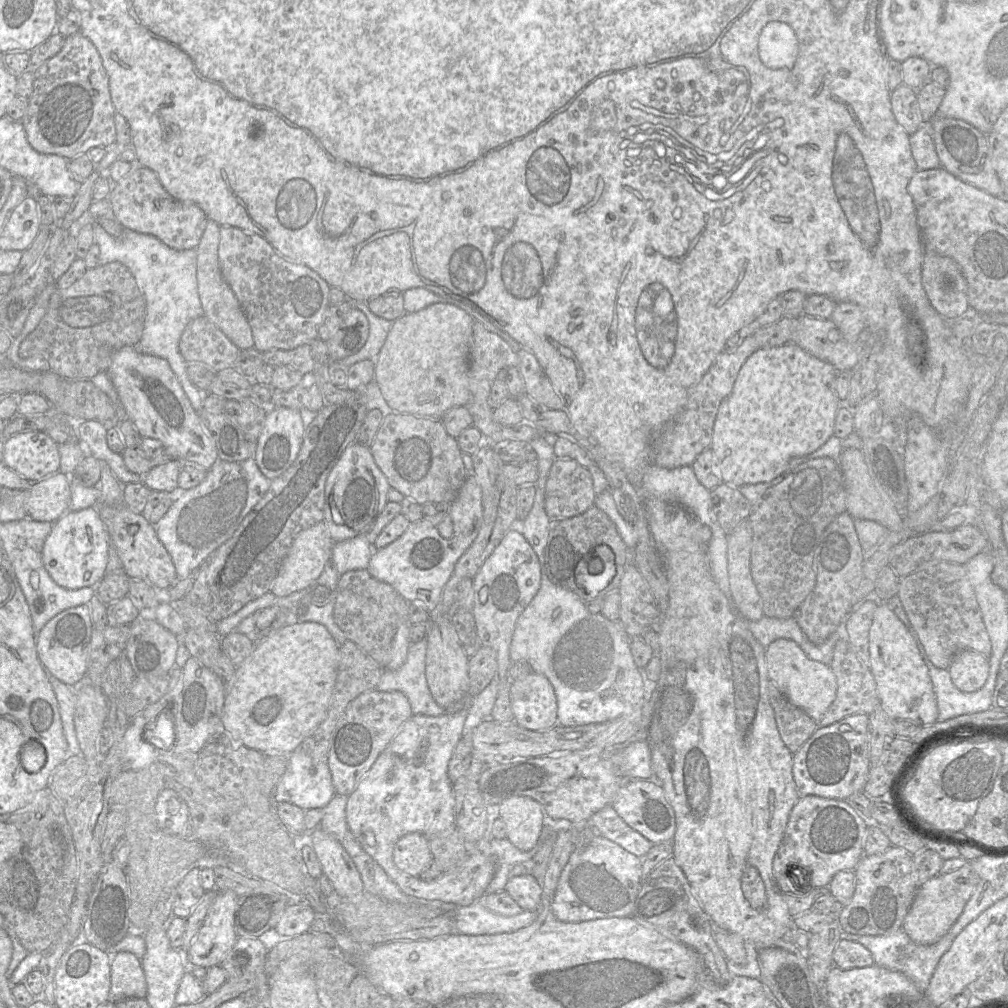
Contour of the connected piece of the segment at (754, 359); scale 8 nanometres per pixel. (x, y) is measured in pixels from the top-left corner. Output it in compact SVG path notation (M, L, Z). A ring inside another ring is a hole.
M793 343L773 348L758 348L750 355L741 367L731 393L721 402L714 422L710 448L716 457L717 470L722 483L739 488L745 484L770 482L785 471L791 459L808 455L827 442L833 435L836 414L842 405L835 386L837 374L838 371L831 364L808 354Z

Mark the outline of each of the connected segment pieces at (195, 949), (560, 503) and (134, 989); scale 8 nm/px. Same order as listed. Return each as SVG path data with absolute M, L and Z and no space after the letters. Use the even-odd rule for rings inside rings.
M218 891L198 934L192 942L188 954L188 965L210 968L218 966L236 943L235 911L238 896L230 891Z
M571 458L553 462L545 486L544 507L550 520L578 516L594 506L596 494L588 468Z
M130 952L111 956L111 989L109 1001L146 998L147 982L139 958Z

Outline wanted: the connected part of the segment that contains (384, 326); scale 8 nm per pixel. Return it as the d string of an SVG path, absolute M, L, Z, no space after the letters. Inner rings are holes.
M353 301L353 307L362 311L368 319L369 335L367 341L364 346L355 354L340 361L329 361L327 364L329 368L331 365L331 369L347 369L361 360L374 360L384 345L387 335L392 326L393 322L373 314L367 305L367 302Z

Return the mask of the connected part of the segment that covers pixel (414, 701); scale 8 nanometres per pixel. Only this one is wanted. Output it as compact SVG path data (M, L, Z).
M427 638L420 642L413 643L408 649L408 654L405 663L395 671L383 670L380 681L377 684L377 689L380 691L400 691L409 700L413 715L425 716L441 716L446 714L445 708L449 706L440 706L434 700L426 679L426 652Z

